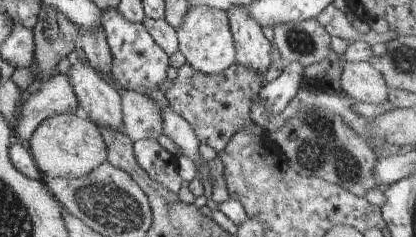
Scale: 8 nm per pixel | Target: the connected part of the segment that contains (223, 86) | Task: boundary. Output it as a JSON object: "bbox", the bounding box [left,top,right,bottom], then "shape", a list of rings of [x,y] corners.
{"bbox":[164,62,265,152],"shape":[[[234,62],[217,74],[199,72],[188,63],[177,69],[177,72],[178,77],[174,80],[172,89],[164,97],[175,113],[192,126],[200,144],[210,145],[219,152],[242,127],[252,124],[255,134],[265,131],[251,118],[250,111],[251,103],[258,97],[265,82],[257,71]]]}

